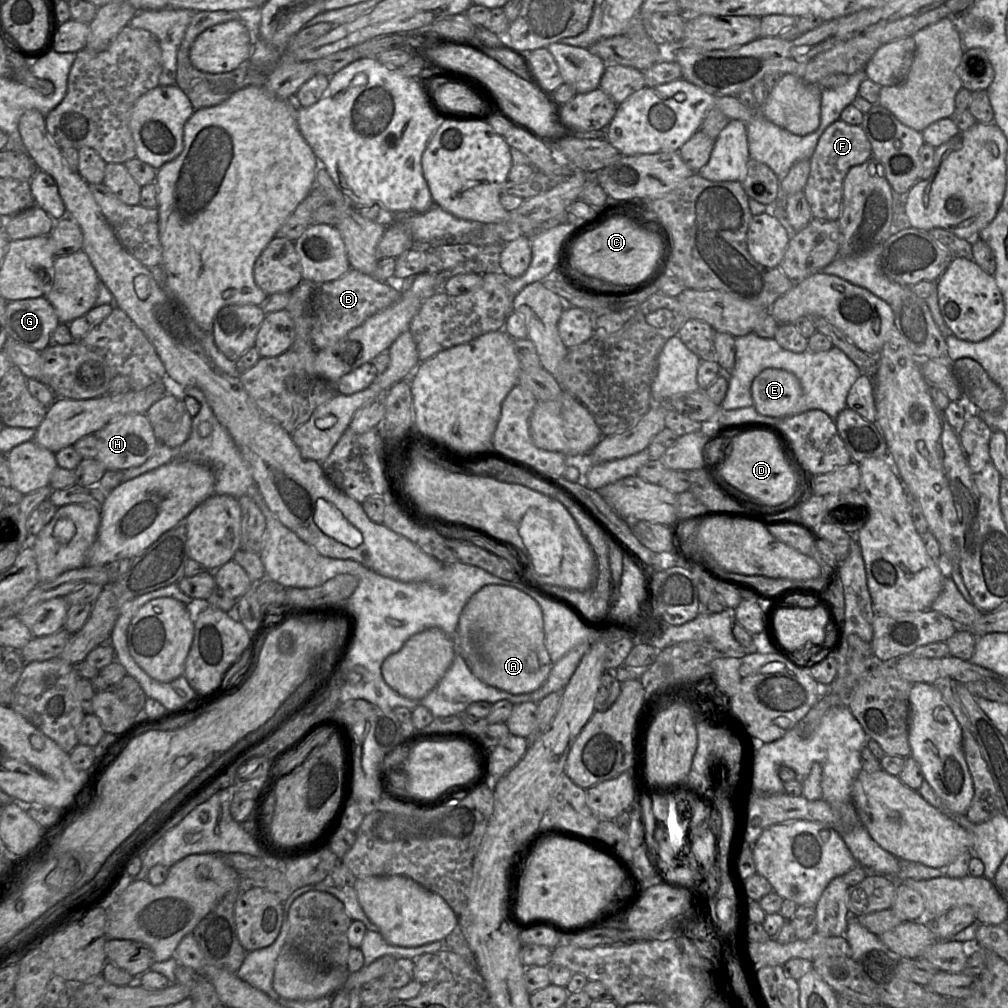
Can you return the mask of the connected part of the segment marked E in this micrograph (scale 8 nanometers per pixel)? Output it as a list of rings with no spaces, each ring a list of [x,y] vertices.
[[[767,368],[761,371],[753,380],[751,393],[753,406],[764,416],[787,418],[793,415],[793,408],[802,397],[803,391],[798,378],[783,369]]]

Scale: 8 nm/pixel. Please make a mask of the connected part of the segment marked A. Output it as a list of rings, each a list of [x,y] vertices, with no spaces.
[[[485,585],[466,603],[456,630],[458,652],[481,682],[513,695],[539,689],[553,663],[545,646],[543,614],[528,594],[502,585]]]

